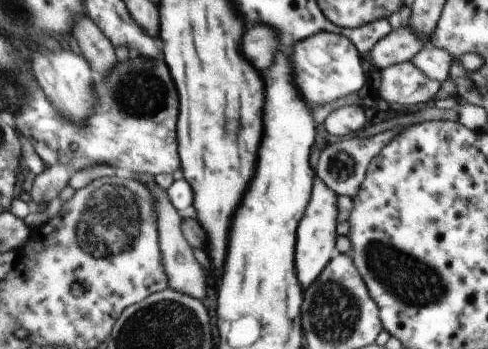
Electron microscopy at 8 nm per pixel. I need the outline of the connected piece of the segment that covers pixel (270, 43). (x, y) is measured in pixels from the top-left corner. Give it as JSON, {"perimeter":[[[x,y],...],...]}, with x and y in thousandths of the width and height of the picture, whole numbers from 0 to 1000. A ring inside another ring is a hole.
{"perimeter":[[[520,72],[500,100],[496,146],[529,203],[541,203],[549,198],[549,186],[557,186],[566,163],[570,95],[549,72]]]}

